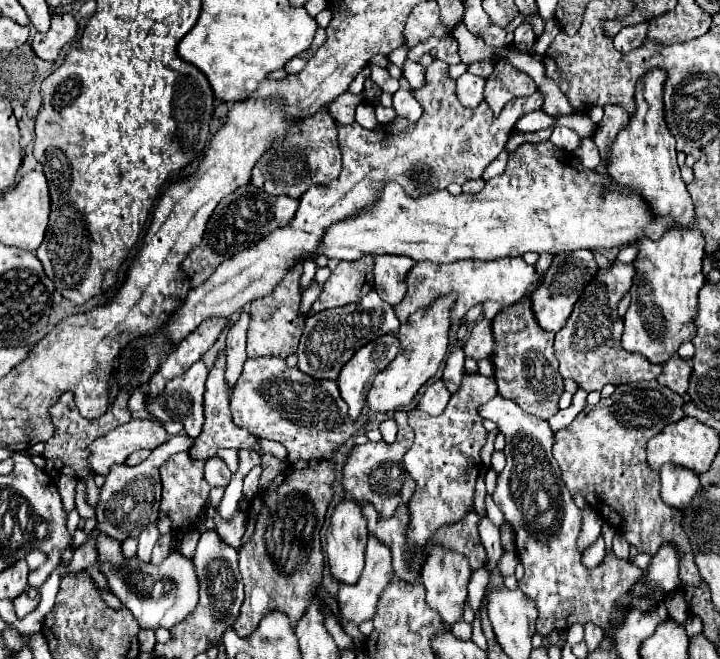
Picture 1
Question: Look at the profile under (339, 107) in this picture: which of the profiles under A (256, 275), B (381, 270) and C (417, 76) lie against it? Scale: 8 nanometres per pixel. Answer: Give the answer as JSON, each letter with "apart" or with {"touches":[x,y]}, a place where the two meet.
{"A":{"touches":[346,124]},"B":"apart","C":"apart"}

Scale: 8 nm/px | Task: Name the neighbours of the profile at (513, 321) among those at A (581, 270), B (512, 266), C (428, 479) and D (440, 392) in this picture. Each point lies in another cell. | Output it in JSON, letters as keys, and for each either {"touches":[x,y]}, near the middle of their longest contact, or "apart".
{"A":{"touches":[536,319]},"B":{"touches":[510,304]},"C":{"touches":[496,386]},"D":"apart"}

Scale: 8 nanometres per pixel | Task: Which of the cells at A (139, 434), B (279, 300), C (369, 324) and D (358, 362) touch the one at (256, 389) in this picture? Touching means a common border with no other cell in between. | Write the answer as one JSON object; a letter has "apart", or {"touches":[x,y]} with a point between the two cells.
{"A":"apart","B":{"touches":[267,355]},"C":{"touches":[312,376]},"D":{"touches":[347,409]}}

